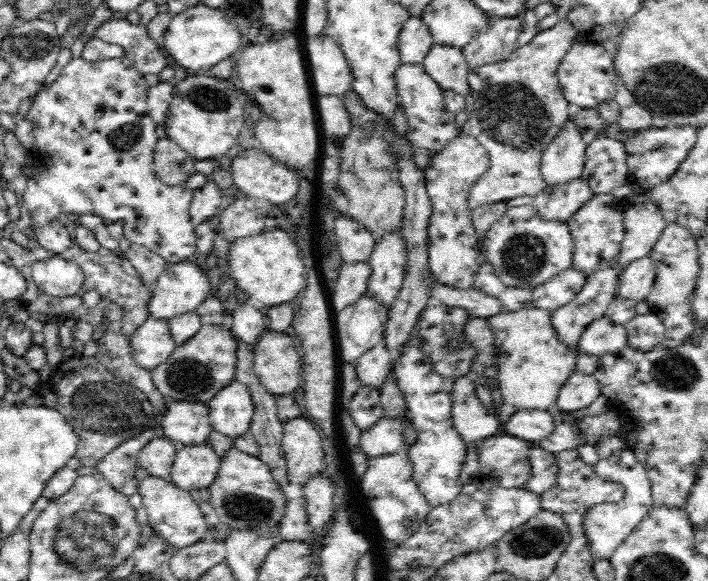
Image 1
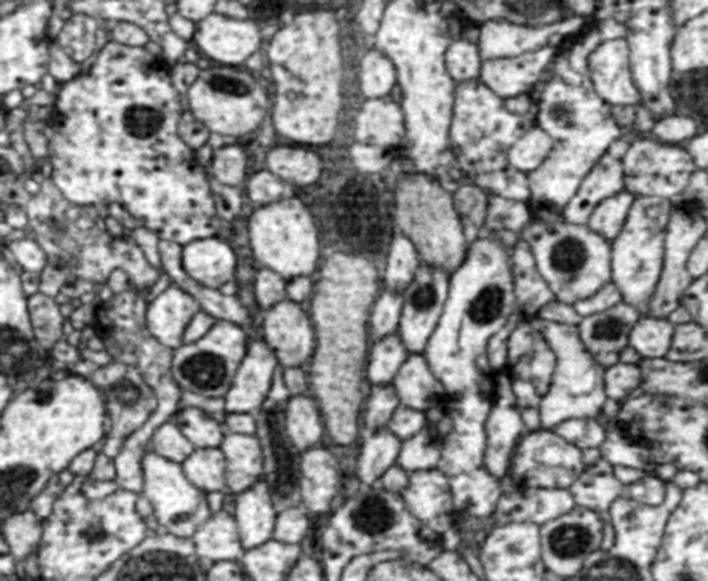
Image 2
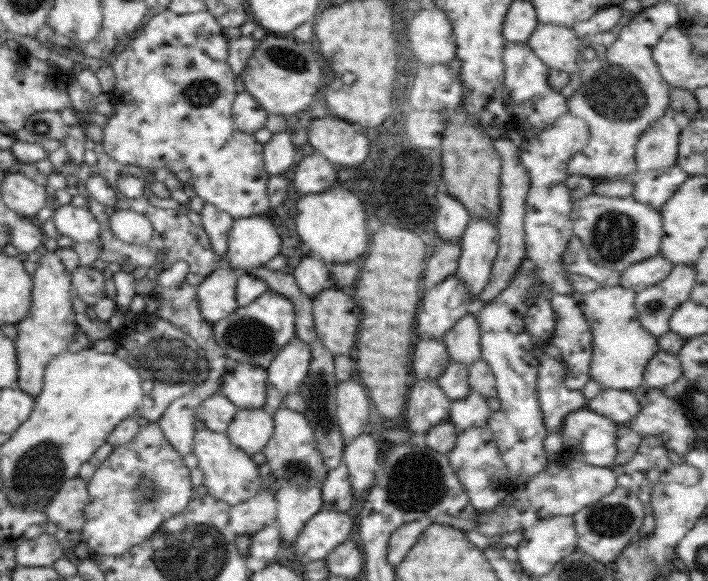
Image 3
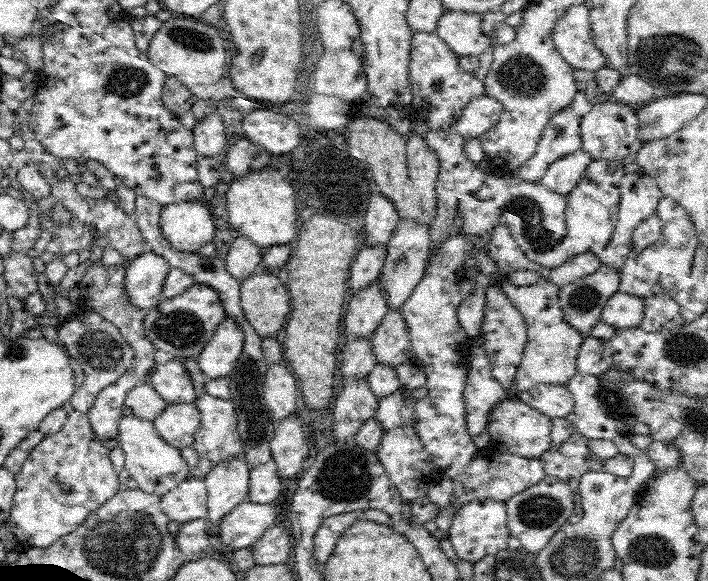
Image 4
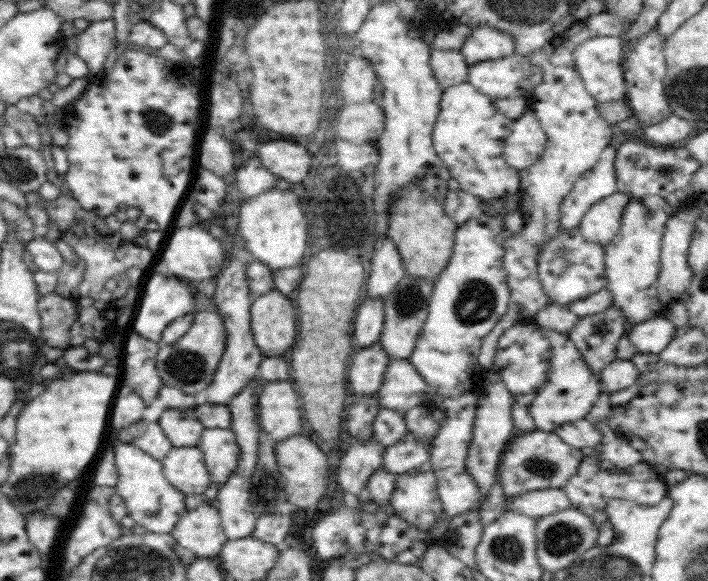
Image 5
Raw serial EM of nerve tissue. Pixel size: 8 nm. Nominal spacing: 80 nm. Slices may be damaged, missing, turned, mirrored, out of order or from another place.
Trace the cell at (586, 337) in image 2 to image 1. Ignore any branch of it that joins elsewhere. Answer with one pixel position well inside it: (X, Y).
(593, 300)

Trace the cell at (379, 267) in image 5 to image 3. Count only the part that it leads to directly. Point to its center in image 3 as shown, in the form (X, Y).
(452, 218)

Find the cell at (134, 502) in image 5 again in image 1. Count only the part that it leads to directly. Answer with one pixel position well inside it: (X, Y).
(177, 519)

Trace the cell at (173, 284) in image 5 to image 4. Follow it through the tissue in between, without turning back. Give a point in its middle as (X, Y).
(144, 277)

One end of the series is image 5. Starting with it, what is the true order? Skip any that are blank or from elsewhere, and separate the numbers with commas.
5, 2, 4, 3, 1

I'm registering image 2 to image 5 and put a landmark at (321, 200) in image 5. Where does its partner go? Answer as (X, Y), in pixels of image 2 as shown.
(333, 203)

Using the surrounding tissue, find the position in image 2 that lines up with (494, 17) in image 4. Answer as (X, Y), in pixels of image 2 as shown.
(536, 56)

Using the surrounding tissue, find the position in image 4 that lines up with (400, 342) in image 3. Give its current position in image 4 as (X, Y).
(331, 333)

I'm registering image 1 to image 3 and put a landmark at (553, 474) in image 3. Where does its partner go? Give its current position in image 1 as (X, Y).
(467, 501)

